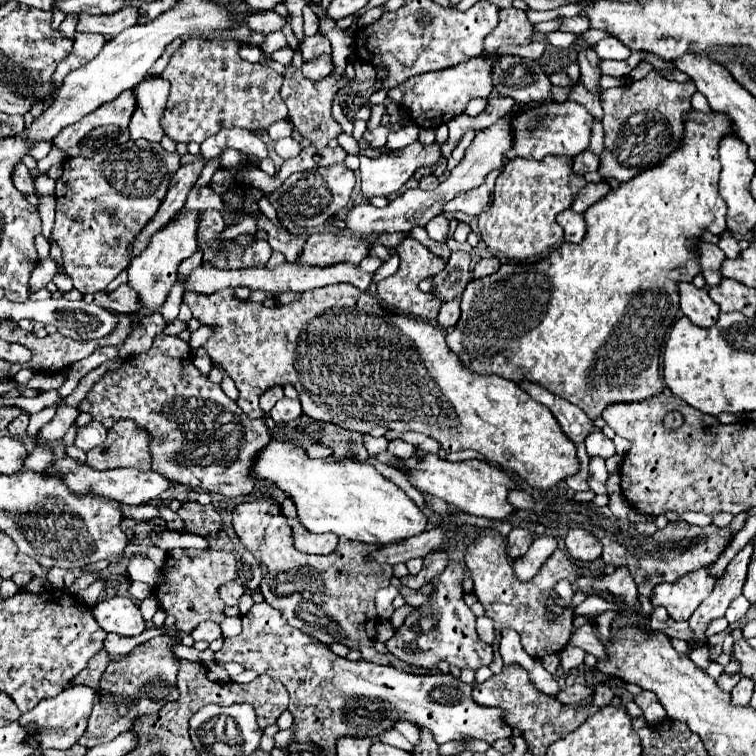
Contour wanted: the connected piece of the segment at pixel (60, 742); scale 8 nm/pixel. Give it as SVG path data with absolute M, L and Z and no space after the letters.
M68 685L58 697L44 699L32 711L24 713L18 719L22 725L30 723L30 721L36 723L36 731L32 735L32 743L30 745L34 745L38 751L44 751L44 749L70 749L86 729L86 723L88 723L88 717L90 717L90 711L92 711L96 695L98 693L92 687Z

